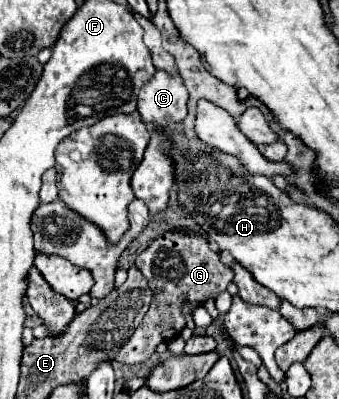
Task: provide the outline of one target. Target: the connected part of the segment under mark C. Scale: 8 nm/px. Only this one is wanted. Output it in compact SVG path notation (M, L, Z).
M156 71L152 79L140 89L138 95L138 113L144 123L156 127L168 127L182 123L188 109L188 91L180 81L178 73Z

